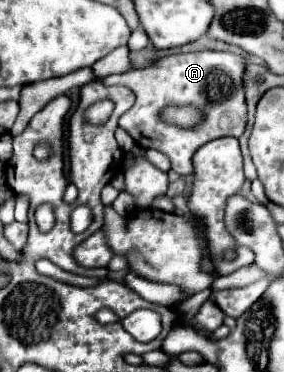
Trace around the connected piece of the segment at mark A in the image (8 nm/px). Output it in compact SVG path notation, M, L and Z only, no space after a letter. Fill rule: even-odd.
M195 51L169 55L153 61L147 67L133 69L121 75L109 75L105 85L125 85L135 93L135 105L121 115L119 125L135 139L141 149L157 149L171 161L171 169L179 175L193 175L193 153L217 137L241 137L247 125L247 103L243 91L245 59L237 53ZM167 105L195 105L203 113L203 121L195 127L179 127L161 119L161 109Z

